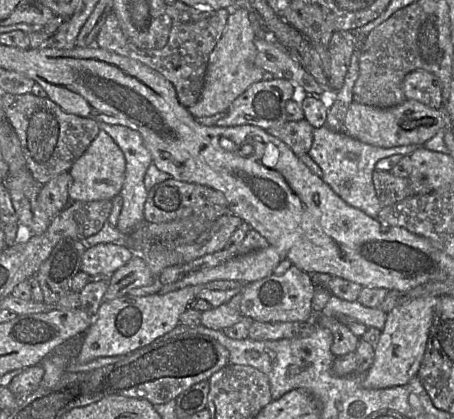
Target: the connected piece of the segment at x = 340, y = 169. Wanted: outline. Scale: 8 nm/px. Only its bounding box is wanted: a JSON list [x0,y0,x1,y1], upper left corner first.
[308,125,417,218]

